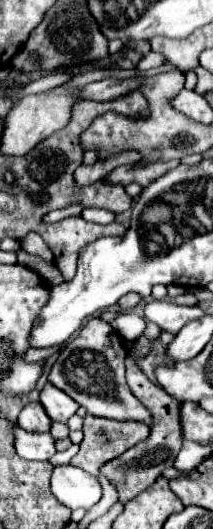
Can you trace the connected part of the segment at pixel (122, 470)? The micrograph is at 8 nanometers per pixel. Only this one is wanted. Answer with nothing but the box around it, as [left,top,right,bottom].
[105,341,183,503]

